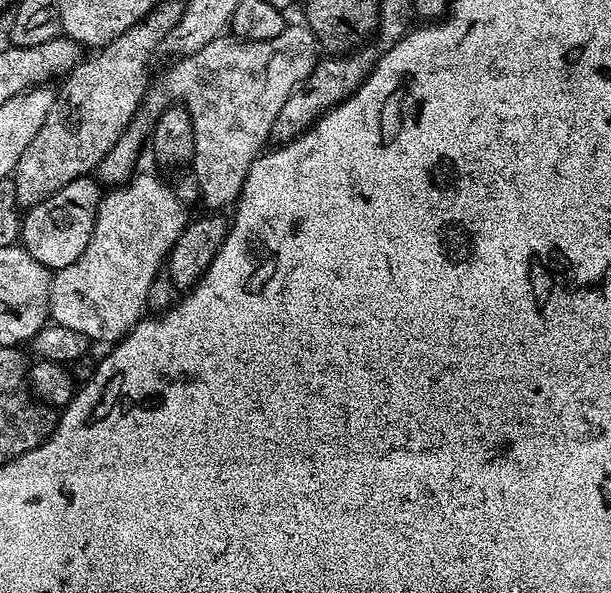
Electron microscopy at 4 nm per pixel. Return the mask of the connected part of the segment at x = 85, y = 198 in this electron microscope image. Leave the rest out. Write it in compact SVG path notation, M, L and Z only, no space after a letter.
M85 176L75 178L66 184L66 188L58 188L50 200L42 200L42 204L27 207L20 223L19 237L24 250L30 252L30 256L34 256L34 260L38 260L38 264L50 272L74 264L74 260L78 260L90 242L101 197L101 183L95 177Z

